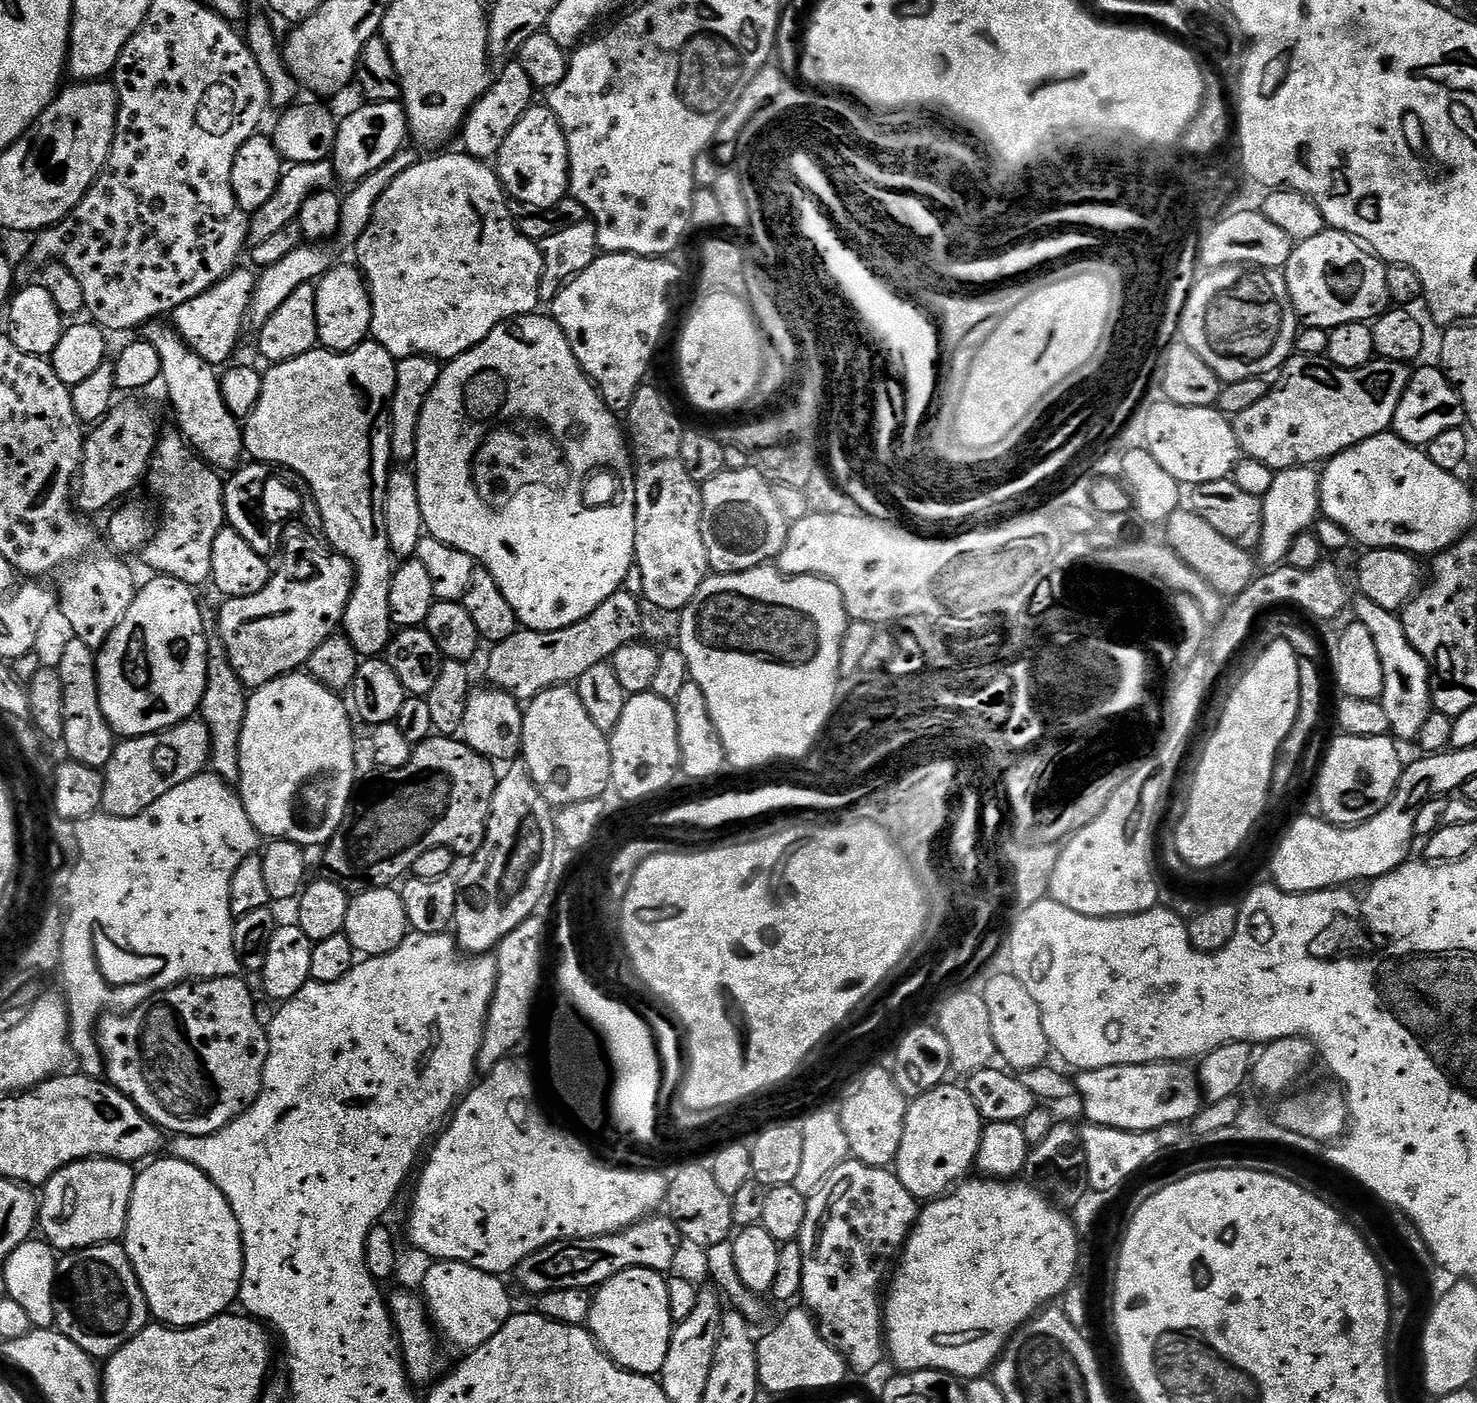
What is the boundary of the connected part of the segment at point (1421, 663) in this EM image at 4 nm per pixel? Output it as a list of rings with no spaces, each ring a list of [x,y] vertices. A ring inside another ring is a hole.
[[[1361,595],[1355,597],[1354,608],[1355,604],[1355,619],[1362,626],[1366,626],[1366,630],[1370,630],[1370,638],[1374,638],[1374,646],[1378,646],[1378,658],[1382,658],[1384,689],[1380,695],[1379,702],[1386,710],[1386,718],[1390,722],[1390,733],[1400,742],[1403,742],[1403,740],[1419,741],[1422,726],[1426,726],[1428,716],[1432,715],[1434,711],[1432,707],[1432,686],[1434,681],[1429,666],[1422,658],[1422,654],[1418,654],[1418,650],[1414,650],[1414,646],[1406,638],[1406,630],[1402,626],[1397,613],[1390,610],[1382,610],[1382,606],[1378,606],[1378,602],[1370,602],[1370,598]]]

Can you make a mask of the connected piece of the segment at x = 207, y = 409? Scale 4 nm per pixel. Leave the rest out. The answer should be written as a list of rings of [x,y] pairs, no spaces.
[[[163,319],[151,320],[142,329],[142,339],[158,350],[162,385],[168,391],[172,412],[176,415],[175,427],[181,436],[198,453],[201,460],[221,474],[231,474],[241,467],[245,459],[244,430],[241,421],[226,410],[222,398],[217,365],[206,362],[181,338],[171,323]]]

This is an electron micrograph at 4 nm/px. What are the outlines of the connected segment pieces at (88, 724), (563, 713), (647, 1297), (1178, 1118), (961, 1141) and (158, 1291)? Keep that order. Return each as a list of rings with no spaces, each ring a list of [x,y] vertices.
[[[68,638],[64,644],[64,649],[60,652],[60,664],[58,671],[62,680],[62,726],[64,727],[64,738],[62,747],[68,751],[67,755],[91,768],[105,769],[108,767],[112,752],[118,743],[112,727],[106,722],[102,714],[100,699],[98,698],[98,680],[96,674],[97,653],[86,642],[75,638]]]
[[[575,687],[547,688],[527,701],[522,722],[522,763],[528,768],[534,786],[559,810],[574,802],[601,798],[612,783],[609,737],[586,714]]]
[[[631,1268],[614,1274],[614,1278],[610,1278],[595,1289],[586,1327],[598,1342],[598,1346],[617,1366],[634,1374],[659,1377],[661,1370],[666,1366],[666,1354],[674,1327],[665,1273],[655,1272],[649,1268]]]
[[[1187,1063],[1127,1064],[1080,1070],[1074,1076],[1074,1092],[1084,1107],[1084,1120],[1127,1132],[1149,1132],[1167,1124],[1183,1125],[1200,1113],[1202,1093],[1197,1073]]]
[[[952,1083],[939,1084],[934,1090],[915,1097],[908,1106],[902,1130],[902,1146],[898,1146],[894,1171],[902,1186],[906,1186],[906,1190],[910,1190],[910,1194],[920,1202],[931,1202],[951,1192],[973,1171],[976,1163],[978,1146],[986,1122],[978,1114],[978,1106],[974,1106],[974,1098],[970,1098],[967,1087],[960,1085],[959,1088]]]
[[[171,1158],[160,1159],[153,1159],[147,1165],[149,1168],[145,1172],[141,1171],[136,1177],[136,1185],[132,1191],[130,1206],[128,1207],[128,1225],[124,1228],[122,1243],[132,1263],[132,1269],[136,1271],[136,1277],[144,1291],[151,1319],[170,1328],[197,1328],[199,1324],[210,1322],[216,1316],[225,1315],[231,1309],[228,1307],[237,1303],[242,1274],[244,1273],[242,1234],[238,1226],[238,1218],[234,1218],[234,1210],[230,1210],[230,1202],[226,1202],[222,1190],[218,1190],[218,1186],[214,1186],[214,1182],[210,1182],[210,1178],[206,1178],[206,1174],[202,1174],[202,1170],[190,1166],[190,1162],[182,1162]]]

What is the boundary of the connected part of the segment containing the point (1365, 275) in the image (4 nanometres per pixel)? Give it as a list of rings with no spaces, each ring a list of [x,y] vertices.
[[[1325,227],[1322,234],[1299,241],[1293,247],[1289,261],[1282,269],[1296,319],[1304,328],[1331,330],[1347,324],[1375,321],[1389,311],[1392,295],[1388,285],[1388,268],[1379,256],[1373,254],[1360,241],[1336,228]]]

